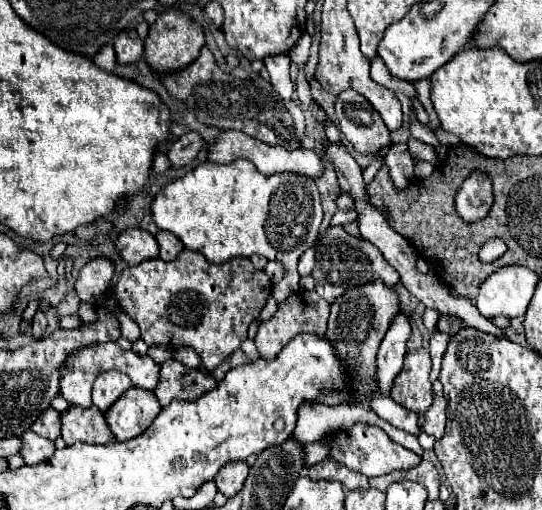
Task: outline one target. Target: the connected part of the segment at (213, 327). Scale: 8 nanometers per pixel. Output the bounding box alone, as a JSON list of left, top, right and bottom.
[114,250,272,372]

